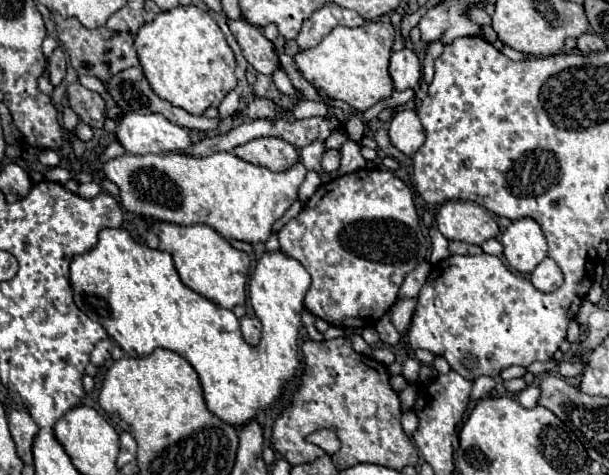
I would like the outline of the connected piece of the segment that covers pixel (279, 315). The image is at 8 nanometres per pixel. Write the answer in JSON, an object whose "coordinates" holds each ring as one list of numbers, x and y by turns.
{"coordinates":[[102,228,100,234,98,234,98,244,96,244,94,248,90,248,88,252,84,252,84,254,76,254,76,256,72,258,72,262,70,262,70,286,72,286,72,292,74,292,74,304,76,304,90,320,102,324,104,330,110,334,110,338,114,338,128,356,134,356,134,352,136,352,136,356,148,356,154,348,168,348,168,350,172,350,172,352,184,356,184,358,194,366,194,370,196,370,198,376,200,376,200,384,202,384,202,388,204,388,204,398,206,398,208,410,210,410,212,414,216,414,218,418,222,418,224,422,232,424,232,426,244,426,248,420,256,418,258,410,264,410,264,408,272,406,272,404,276,402,276,398,280,396,282,386,284,386,288,380,294,378,294,374,296,374,296,370,298,370,298,346,296,346,296,340,298,340,298,328,302,326,300,316,302,316,302,310,304,310,302,296,306,296,306,292,308,292,308,288,310,288,310,282,312,282,312,278,310,278,308,270,306,270,296,258,290,258,290,256,284,254,282,250,264,252,264,254,262,254,262,258,258,260,258,264,256,264,256,268,254,268,248,283,252,308,254,308,258,320,262,322,262,340,260,340,260,344,254,348,254,346,248,346,248,344,244,342,239,319,232,314,230,310,218,308,218,306,212,304,208,298,196,294,194,290,190,290,188,286,182,284,182,280,180,280,180,276,178,276,178,272,176,272,176,268,174,268,172,256,170,256,168,252,152,250,152,248,140,244,140,242,134,242,134,238,130,236,130,232,126,232,124,228]]}

